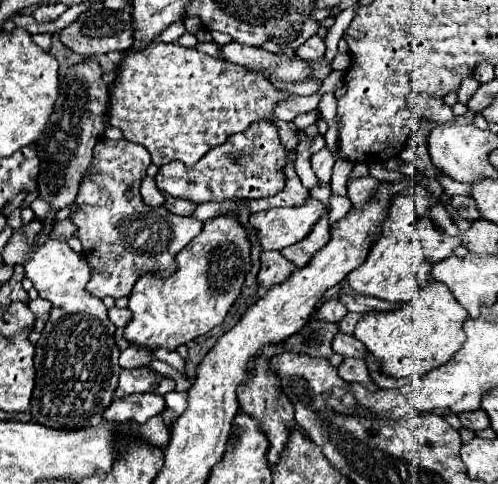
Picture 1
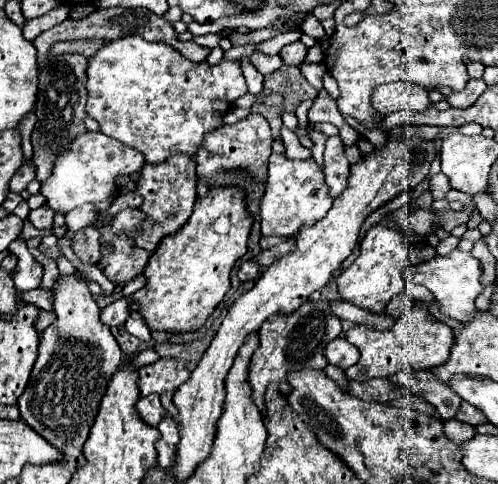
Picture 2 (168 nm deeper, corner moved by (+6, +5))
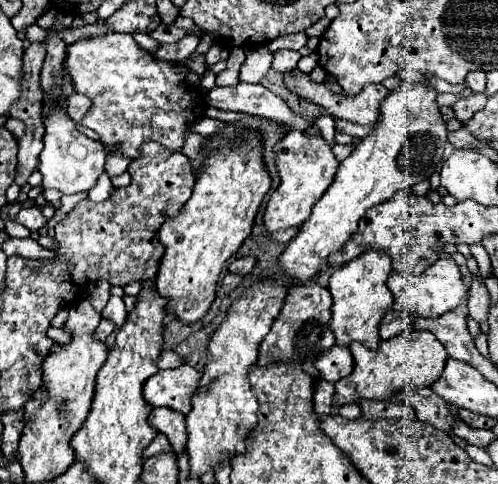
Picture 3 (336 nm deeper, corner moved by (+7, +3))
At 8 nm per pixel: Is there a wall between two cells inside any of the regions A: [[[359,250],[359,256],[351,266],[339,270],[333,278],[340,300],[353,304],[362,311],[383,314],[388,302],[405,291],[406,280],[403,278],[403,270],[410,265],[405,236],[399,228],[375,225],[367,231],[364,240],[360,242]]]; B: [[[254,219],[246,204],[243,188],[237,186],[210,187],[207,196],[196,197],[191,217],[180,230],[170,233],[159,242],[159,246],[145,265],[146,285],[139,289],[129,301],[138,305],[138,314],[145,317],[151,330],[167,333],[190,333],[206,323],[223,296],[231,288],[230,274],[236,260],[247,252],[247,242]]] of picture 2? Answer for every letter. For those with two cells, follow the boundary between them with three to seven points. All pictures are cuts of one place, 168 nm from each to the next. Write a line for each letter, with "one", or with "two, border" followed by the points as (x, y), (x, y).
A: one
B: one

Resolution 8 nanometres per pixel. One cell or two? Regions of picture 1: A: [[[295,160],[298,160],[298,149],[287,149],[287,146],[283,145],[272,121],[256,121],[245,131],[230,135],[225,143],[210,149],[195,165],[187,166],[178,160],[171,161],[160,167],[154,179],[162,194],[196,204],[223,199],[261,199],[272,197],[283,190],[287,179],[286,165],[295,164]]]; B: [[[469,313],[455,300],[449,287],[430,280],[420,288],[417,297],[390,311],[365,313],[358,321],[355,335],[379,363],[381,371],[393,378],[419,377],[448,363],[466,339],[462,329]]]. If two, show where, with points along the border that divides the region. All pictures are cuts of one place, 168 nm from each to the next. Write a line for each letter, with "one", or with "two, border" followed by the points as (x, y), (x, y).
A: one
B: one

